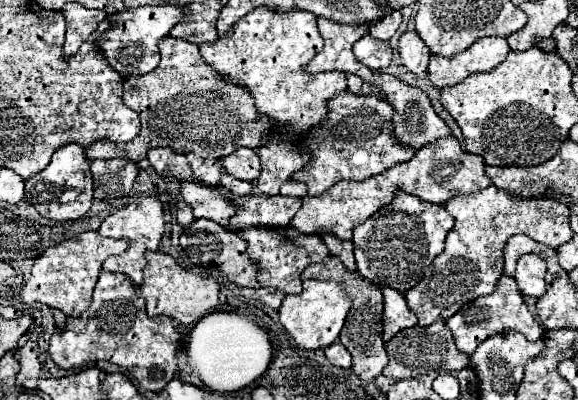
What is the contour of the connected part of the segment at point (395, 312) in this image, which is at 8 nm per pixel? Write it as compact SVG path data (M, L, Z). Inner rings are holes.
M380 287L384 295L384 341L390 341L398 331L414 327L418 323L416 315L406 305L406 299L400 291Z

